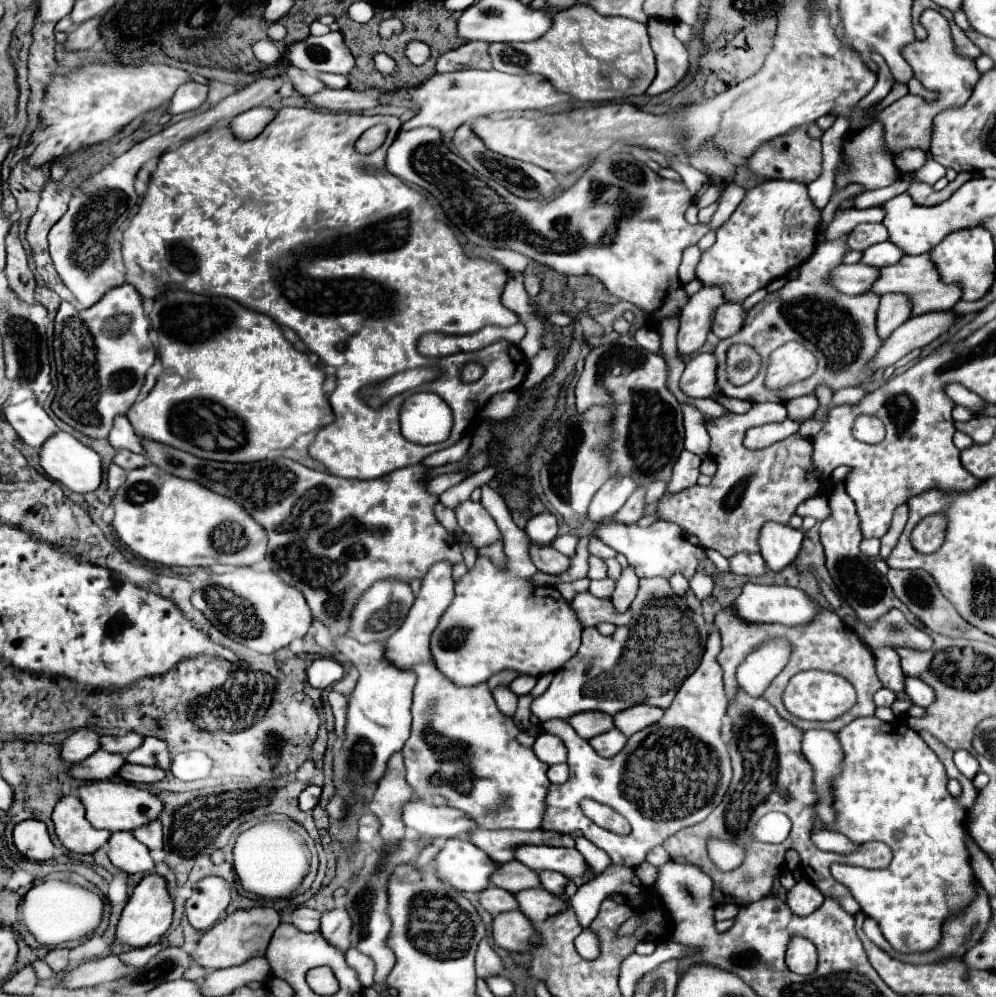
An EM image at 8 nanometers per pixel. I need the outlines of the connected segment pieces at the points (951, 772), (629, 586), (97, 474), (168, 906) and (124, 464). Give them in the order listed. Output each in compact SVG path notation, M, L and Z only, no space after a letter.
M921 732L921 738L923 738L923 740L927 742L927 746L937 754L937 758L941 760L941 764L943 764L945 770L947 770L947 776L959 780L963 788L969 788L969 804L973 804L973 800L975 800L975 796L977 796L977 790L973 788L971 780L967 780L967 778L965 778L963 774L959 774L959 770L955 768L955 764L953 764L953 750L947 748L943 742L939 742L939 740L937 740L933 734L929 734L929 732Z
M633 566L623 568L621 578L617 580L615 592L613 592L613 596L611 596L611 602L613 602L613 606L615 606L619 612L625 612L625 610L629 608L629 604L633 602L637 584L639 584L639 578L637 578Z
M59 432L59 434L55 434L55 438L49 438L43 444L39 458L41 458L41 468L47 472L47 476L61 482L63 486L67 486L73 492L79 492L79 494L95 492L101 484L101 458L99 458L99 454L95 454L95 450L81 444L75 436L71 436L67 432Z
M147 874L137 884L137 888L133 890L133 894L131 894L127 906L123 908L121 918L119 918L117 932L115 932L115 942L117 944L145 948L149 944L157 944L159 942L159 938L171 926L171 916L173 916L173 900L171 900L165 884L167 884L165 878L159 876L159 874Z
M119 450L119 452L115 454L113 462L119 464L121 468L125 468L125 470L133 470L133 468L145 466L147 460L145 460L145 456L141 456L141 454L133 454L133 452L129 452L129 450Z

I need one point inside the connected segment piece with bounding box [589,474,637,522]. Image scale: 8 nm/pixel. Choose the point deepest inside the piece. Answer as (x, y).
(617, 489)

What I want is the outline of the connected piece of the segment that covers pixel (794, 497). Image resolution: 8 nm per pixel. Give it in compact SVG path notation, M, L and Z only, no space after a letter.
M767 402L753 403L747 414L729 414L713 422L707 420L707 432L711 436L709 456L717 462L717 474L711 486L695 485L685 492L663 496L657 506L661 520L677 522L687 534L697 536L703 548L713 548L725 558L737 552L759 552L759 528L769 520L787 524L795 508L817 496L821 486L819 480L807 480L811 478L811 440L795 434L763 450L749 450L743 446L747 428L781 422L786 417L785 404Z

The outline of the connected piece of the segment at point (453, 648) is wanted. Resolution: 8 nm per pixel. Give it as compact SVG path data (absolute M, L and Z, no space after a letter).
M483 484L481 492L481 504L503 534L507 562L499 568L489 558L477 556L475 566L455 582L455 598L431 634L431 656L437 670L461 688L483 684L503 670L515 670L527 676L555 672L577 654L583 632L567 600L555 590L531 582L537 568L527 556L529 540L527 534L513 524L503 498L489 488L489 484Z

